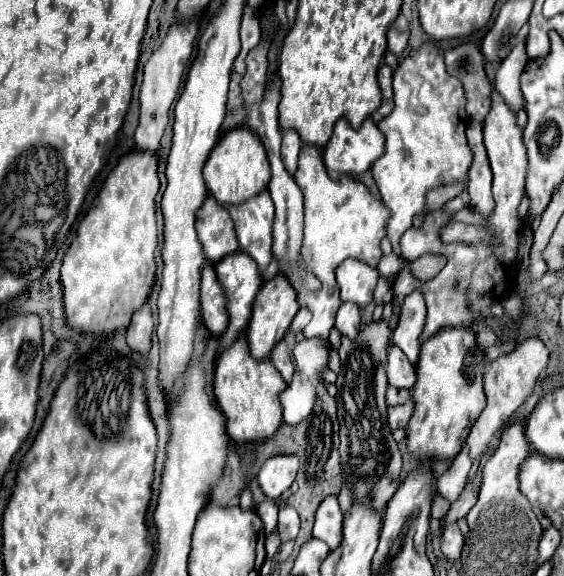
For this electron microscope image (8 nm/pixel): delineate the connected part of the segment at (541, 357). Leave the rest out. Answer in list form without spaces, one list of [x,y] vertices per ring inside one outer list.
[[[532,337],[532,339],[518,343],[514,351],[510,351],[502,357],[496,357],[494,361],[488,361],[484,365],[484,389],[486,389],[488,403],[486,403],[484,411],[480,413],[480,417],[476,419],[476,423],[472,425],[472,431],[470,431],[468,441],[466,441],[472,459],[480,457],[486,451],[492,437],[500,431],[500,427],[512,417],[512,413],[534,391],[534,385],[544,375],[546,365],[548,365],[548,349],[542,343],[542,339],[538,339],[538,337]]]

